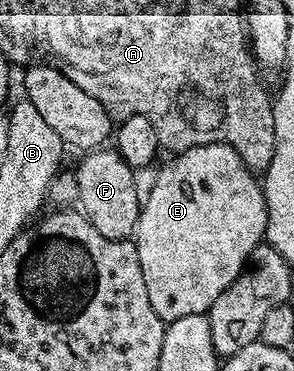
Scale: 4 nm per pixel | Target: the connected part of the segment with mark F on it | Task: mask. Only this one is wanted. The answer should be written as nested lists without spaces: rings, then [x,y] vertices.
[[[101,146],[89,151],[85,156],[88,157],[74,168],[79,207],[90,222],[90,226],[94,226],[94,230],[99,230],[105,238],[129,239],[135,233],[142,207],[142,201],[134,190],[133,168],[112,146]]]

